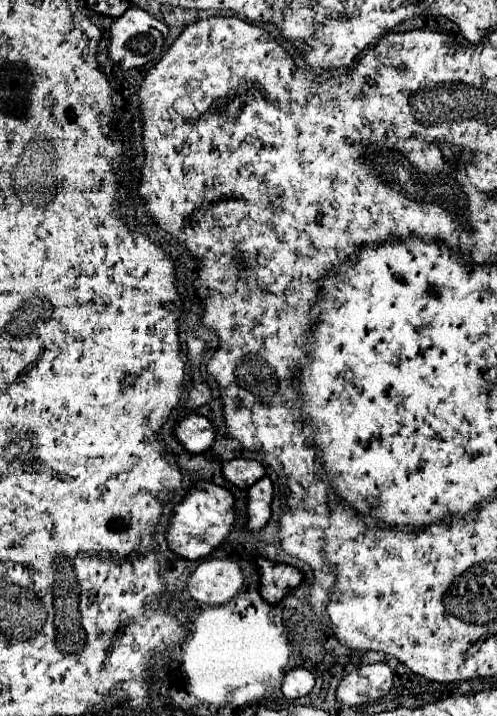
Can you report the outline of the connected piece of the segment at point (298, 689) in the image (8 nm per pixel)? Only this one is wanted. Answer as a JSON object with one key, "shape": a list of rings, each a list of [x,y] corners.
{"shape":[[[296,667],[286,673],[282,683],[282,693],[286,699],[298,699],[308,695],[312,687],[314,687],[314,675],[304,667]]]}

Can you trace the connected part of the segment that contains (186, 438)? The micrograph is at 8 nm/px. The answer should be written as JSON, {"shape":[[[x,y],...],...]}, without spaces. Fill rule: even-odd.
{"shape":[[[188,415],[186,419],[182,419],[176,425],[174,433],[176,433],[178,441],[190,453],[204,453],[216,441],[216,433],[214,433],[212,423],[206,417],[202,417],[202,415]]]}

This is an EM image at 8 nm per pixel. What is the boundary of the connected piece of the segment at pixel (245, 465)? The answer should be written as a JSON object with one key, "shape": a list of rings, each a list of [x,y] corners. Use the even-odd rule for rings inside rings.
{"shape":[[[232,459],[222,465],[224,477],[234,483],[240,489],[250,489],[256,481],[260,481],[266,475],[266,469],[262,463],[254,459]]]}

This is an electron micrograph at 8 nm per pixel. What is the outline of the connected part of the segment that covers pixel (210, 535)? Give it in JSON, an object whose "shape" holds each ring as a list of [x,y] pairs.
{"shape":[[[198,483],[194,489],[190,489],[186,499],[174,509],[174,517],[170,519],[166,539],[174,553],[178,553],[184,559],[198,561],[220,547],[220,543],[232,533],[234,521],[234,495],[228,489],[218,487],[214,483]]]}

